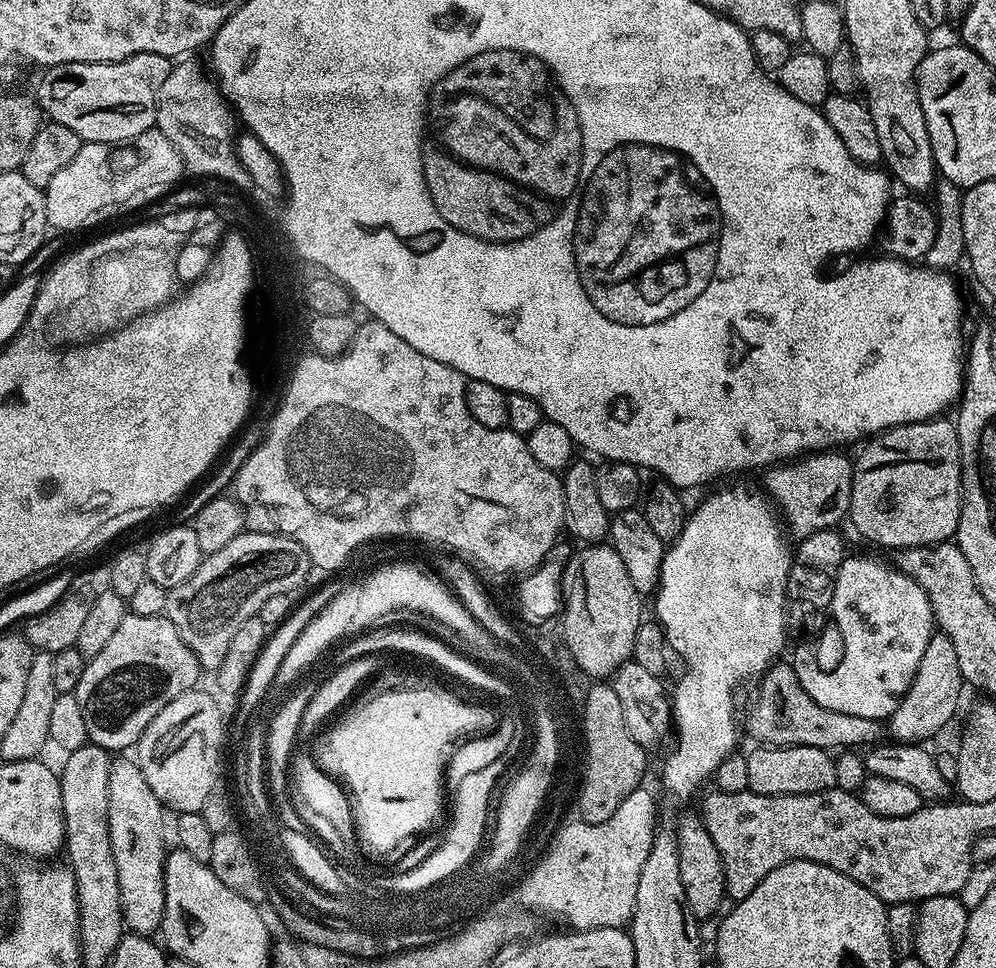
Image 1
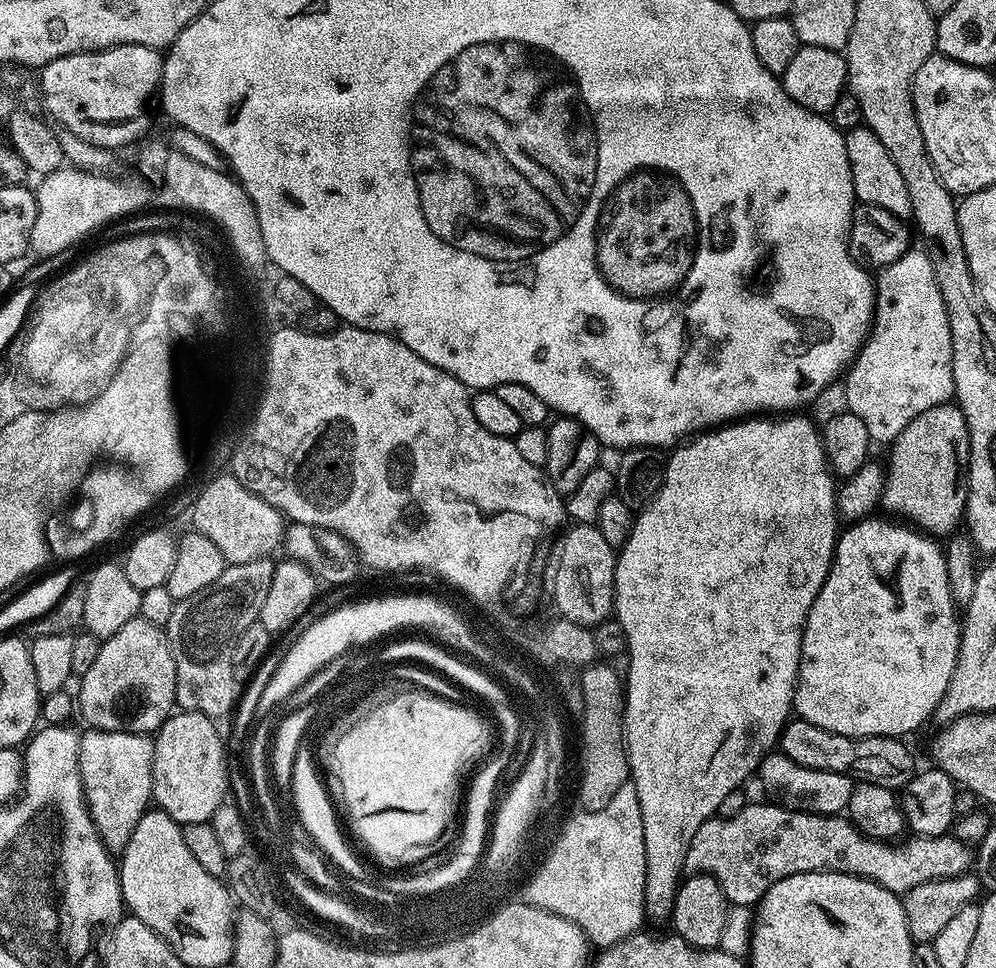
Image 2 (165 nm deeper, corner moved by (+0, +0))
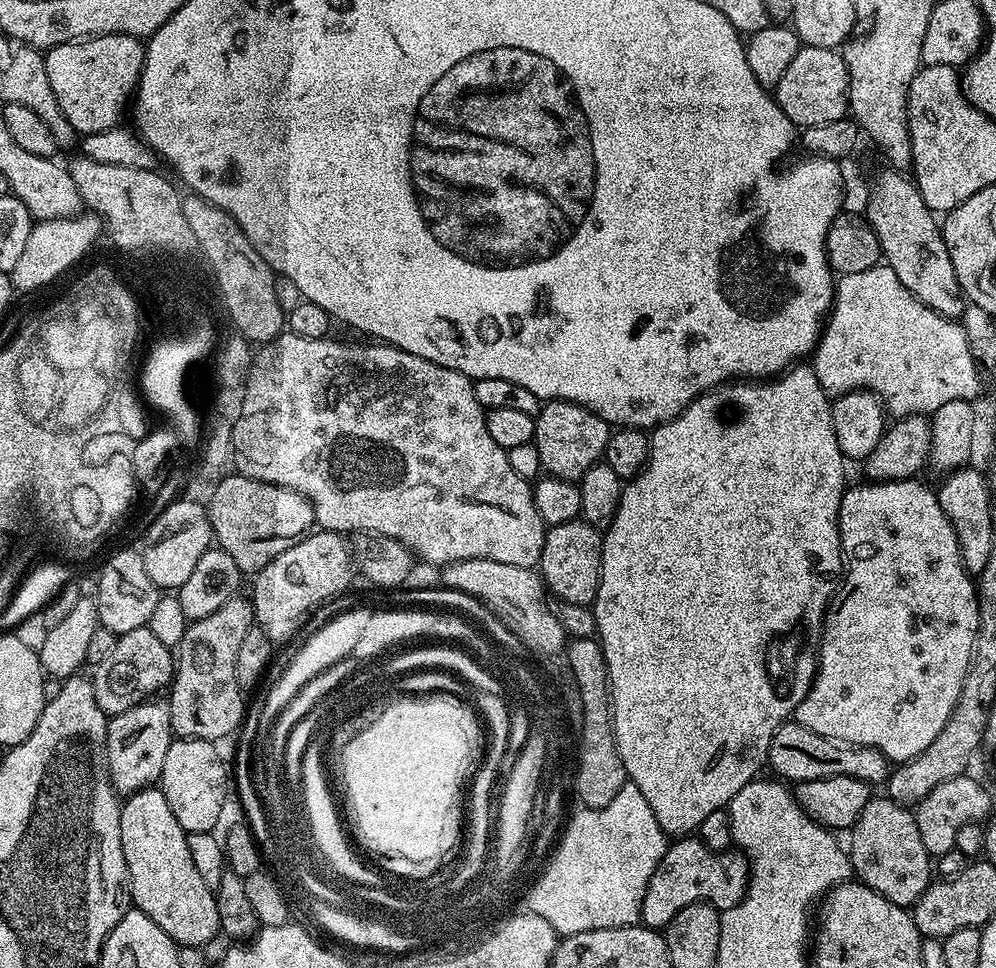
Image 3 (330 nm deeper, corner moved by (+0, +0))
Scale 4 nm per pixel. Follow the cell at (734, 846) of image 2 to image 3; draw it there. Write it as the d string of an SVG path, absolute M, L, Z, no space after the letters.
M692 834L673 839L646 886L640 911L643 927L667 929L674 914L691 904L713 904L721 910L738 906L748 889L749 871L748 862L739 850L711 852Z

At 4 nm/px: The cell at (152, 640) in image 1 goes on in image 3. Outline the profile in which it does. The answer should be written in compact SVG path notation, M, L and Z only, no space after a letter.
M145 626L116 637L114 651L102 663L95 665L96 676L91 677L92 689L98 706L105 716L111 718L138 706L144 700L153 699L159 693L156 692L159 688L167 689L171 685L173 671L173 649L162 646L162 642L150 634Z

